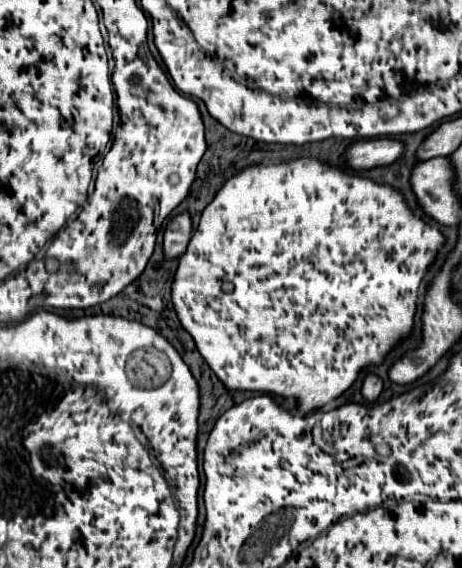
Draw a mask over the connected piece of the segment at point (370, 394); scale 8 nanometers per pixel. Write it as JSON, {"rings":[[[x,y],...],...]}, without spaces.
{"rings":[[[369,374],[369,376],[365,376],[365,380],[363,380],[363,396],[365,396],[365,400],[367,402],[377,402],[377,398],[381,396],[381,390],[383,390],[383,382],[381,382],[381,378],[377,378],[377,376],[373,376],[373,374]]]}

